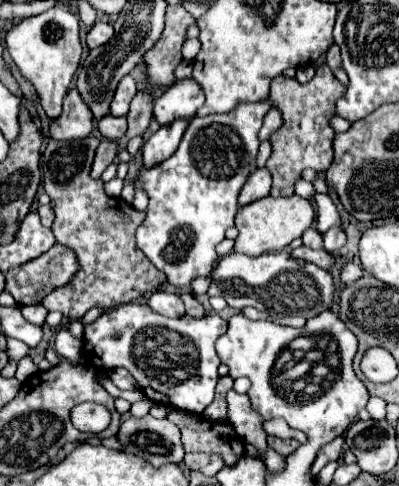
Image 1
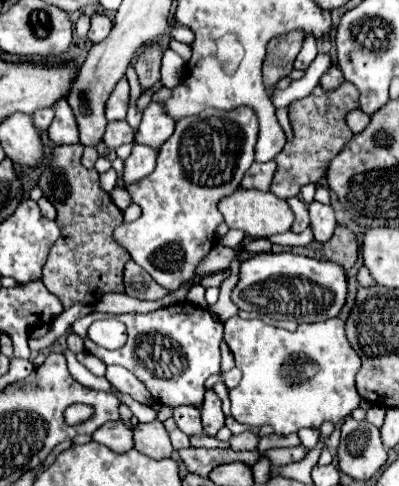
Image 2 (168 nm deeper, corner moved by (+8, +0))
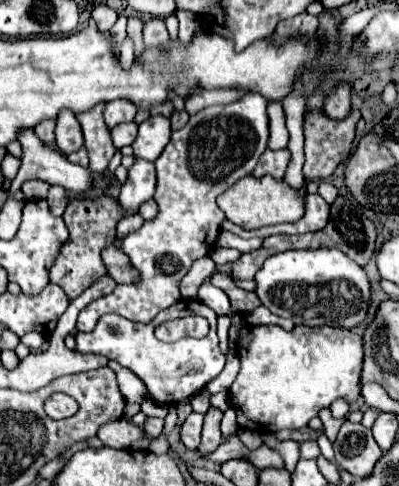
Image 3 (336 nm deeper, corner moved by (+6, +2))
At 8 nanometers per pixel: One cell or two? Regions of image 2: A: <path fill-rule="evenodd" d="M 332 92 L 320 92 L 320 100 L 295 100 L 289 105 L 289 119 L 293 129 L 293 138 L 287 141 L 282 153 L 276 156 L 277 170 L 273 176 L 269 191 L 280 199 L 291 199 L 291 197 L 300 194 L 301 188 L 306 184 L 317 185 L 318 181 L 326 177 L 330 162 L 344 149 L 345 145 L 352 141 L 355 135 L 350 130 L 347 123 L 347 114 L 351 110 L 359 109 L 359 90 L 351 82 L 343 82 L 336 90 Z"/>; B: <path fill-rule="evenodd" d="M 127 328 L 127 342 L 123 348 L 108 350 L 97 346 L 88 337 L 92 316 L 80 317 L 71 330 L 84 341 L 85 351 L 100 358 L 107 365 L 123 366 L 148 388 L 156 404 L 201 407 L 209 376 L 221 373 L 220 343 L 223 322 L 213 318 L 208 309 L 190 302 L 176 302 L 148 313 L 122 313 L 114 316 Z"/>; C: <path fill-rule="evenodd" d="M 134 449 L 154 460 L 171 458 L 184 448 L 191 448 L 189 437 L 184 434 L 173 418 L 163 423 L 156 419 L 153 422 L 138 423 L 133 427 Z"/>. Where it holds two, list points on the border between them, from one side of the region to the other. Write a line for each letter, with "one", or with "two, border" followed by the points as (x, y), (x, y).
A: one
B: one
C: two, border (163, 423), (169, 438), (174, 453)

